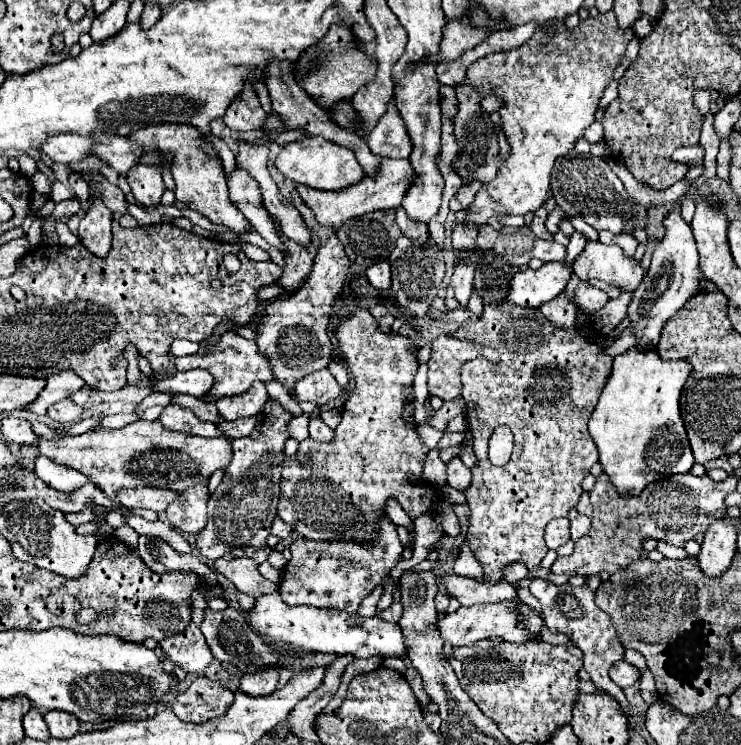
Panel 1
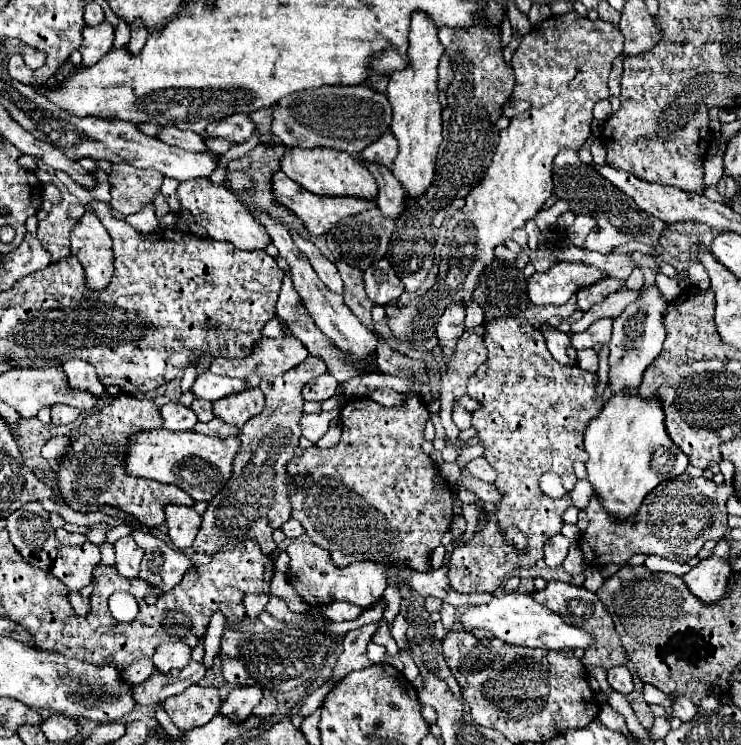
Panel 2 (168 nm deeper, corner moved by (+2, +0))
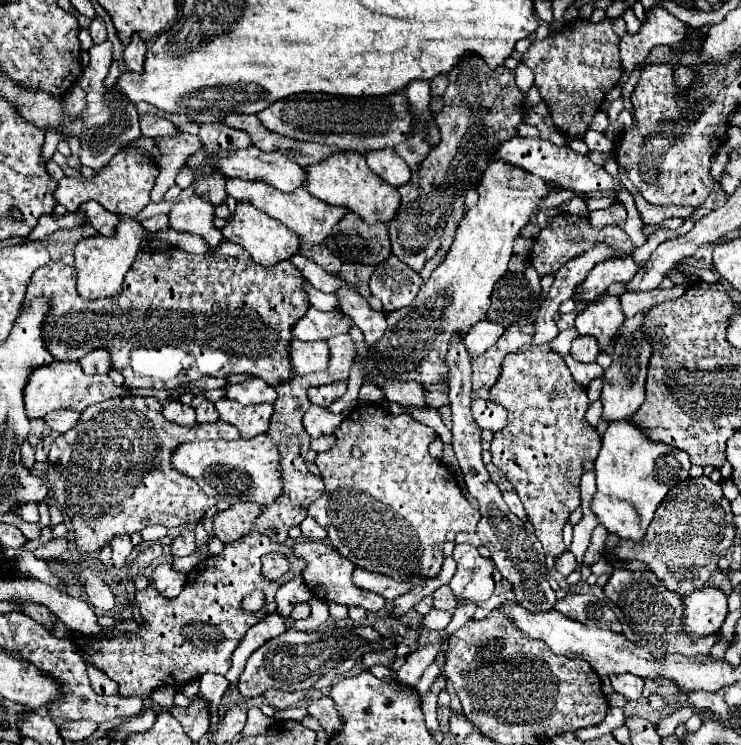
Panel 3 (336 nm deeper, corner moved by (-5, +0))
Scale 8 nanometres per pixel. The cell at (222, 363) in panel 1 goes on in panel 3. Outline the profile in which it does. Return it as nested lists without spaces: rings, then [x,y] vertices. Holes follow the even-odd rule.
[[[293,340],[291,356],[293,356],[293,368],[297,368],[299,376],[309,372],[321,372],[327,370],[329,364],[329,346],[323,340],[319,342]]]

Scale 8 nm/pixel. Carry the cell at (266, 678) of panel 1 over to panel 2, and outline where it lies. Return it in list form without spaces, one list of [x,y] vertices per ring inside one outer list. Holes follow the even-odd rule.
[[[238,686],[230,690],[228,698],[222,702],[220,712],[230,716],[232,720],[244,720],[246,716],[252,714],[252,710],[260,704],[264,690],[262,688],[248,688],[248,686]]]

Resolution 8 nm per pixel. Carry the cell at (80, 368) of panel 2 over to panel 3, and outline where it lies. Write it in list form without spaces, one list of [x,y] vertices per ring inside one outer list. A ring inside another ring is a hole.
[[[97,348],[79,360],[85,374],[109,374],[111,354],[107,348]]]

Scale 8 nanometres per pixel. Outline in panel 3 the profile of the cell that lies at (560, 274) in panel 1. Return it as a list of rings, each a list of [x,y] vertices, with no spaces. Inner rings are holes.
[[[623,256],[617,260],[605,260],[593,266],[593,270],[587,274],[585,282],[581,284],[581,288],[577,288],[577,292],[581,292],[585,302],[589,302],[597,298],[599,294],[603,294],[611,284],[629,282],[637,272],[639,272],[639,266],[635,264],[631,256]]]

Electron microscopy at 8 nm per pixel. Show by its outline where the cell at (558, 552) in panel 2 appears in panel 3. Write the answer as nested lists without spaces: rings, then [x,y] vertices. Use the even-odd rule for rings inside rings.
[[[567,550],[559,560],[557,560],[557,570],[567,578],[573,570],[577,570],[577,560],[575,560],[575,556]]]

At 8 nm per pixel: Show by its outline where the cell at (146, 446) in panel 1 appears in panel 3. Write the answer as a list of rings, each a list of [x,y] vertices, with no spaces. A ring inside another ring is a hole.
[[[267,434],[255,436],[253,440],[205,440],[183,444],[173,452],[173,466],[193,478],[207,496],[217,500],[235,504],[235,502],[251,502],[257,506],[273,504],[283,490],[281,482],[281,464],[279,464],[279,450]]]

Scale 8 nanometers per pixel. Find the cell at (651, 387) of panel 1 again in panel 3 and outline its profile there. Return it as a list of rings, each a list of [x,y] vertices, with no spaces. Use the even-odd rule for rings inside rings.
[[[631,422],[609,424],[599,456],[595,458],[597,492],[591,500],[591,512],[615,536],[641,542],[655,510],[667,492],[689,476],[689,456],[667,444],[651,444],[645,434]]]

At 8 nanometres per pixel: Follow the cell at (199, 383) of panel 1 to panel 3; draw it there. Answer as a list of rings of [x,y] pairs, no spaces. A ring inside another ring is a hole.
[[[251,378],[251,380],[245,380],[243,384],[225,386],[225,390],[227,390],[229,400],[235,400],[243,406],[263,404],[263,402],[273,404],[277,398],[277,392],[273,390],[273,386],[265,384],[265,380],[261,380],[261,378]]]

